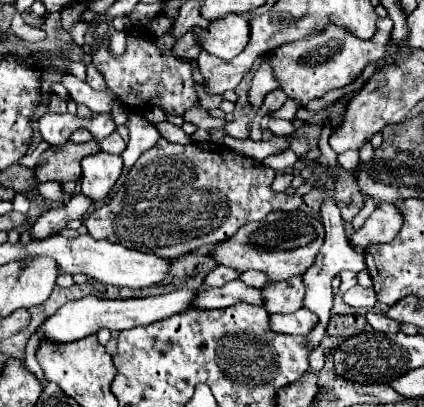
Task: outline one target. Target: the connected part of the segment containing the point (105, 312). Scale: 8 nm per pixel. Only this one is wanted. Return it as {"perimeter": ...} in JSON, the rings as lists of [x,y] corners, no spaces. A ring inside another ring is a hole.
{"perimeter":[[[176,290],[164,296],[152,296],[152,298],[130,298],[130,300],[104,300],[96,296],[86,296],[74,302],[66,302],[54,316],[44,320],[38,334],[44,334],[46,342],[54,344],[68,344],[74,340],[82,340],[90,334],[96,334],[100,328],[108,330],[124,330],[124,328],[136,328],[146,326],[152,322],[158,322],[162,318],[174,316],[178,312],[184,312],[192,304],[192,296],[196,296],[196,290]]]}

